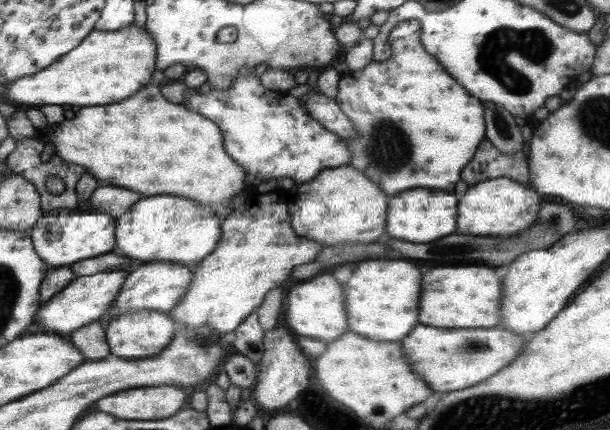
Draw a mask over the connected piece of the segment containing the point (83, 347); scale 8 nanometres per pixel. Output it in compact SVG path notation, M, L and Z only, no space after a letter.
M99 321L90 322L69 334L71 342L84 354L86 361L102 360L111 354L105 327Z

